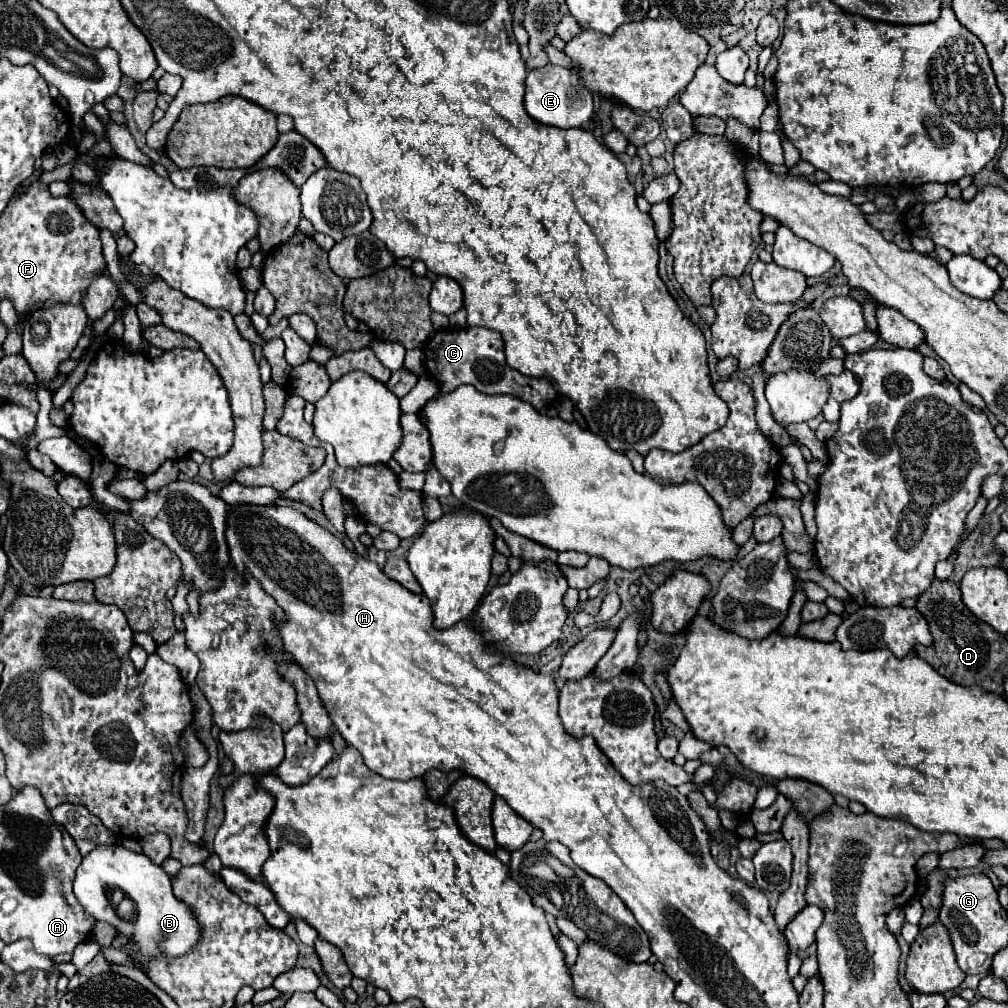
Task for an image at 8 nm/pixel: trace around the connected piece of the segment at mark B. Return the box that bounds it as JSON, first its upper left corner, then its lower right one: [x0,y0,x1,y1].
[73,843,201,959]

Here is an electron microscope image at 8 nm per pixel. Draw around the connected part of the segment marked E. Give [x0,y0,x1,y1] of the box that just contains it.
[525,65,593,127]

